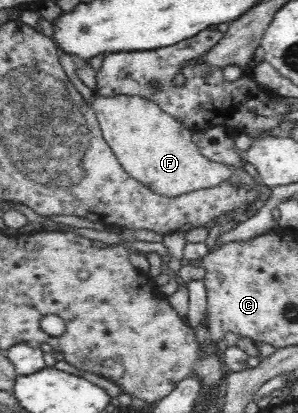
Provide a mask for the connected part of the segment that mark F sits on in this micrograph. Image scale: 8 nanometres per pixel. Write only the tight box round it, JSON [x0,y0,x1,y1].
[90,91,233,197]

